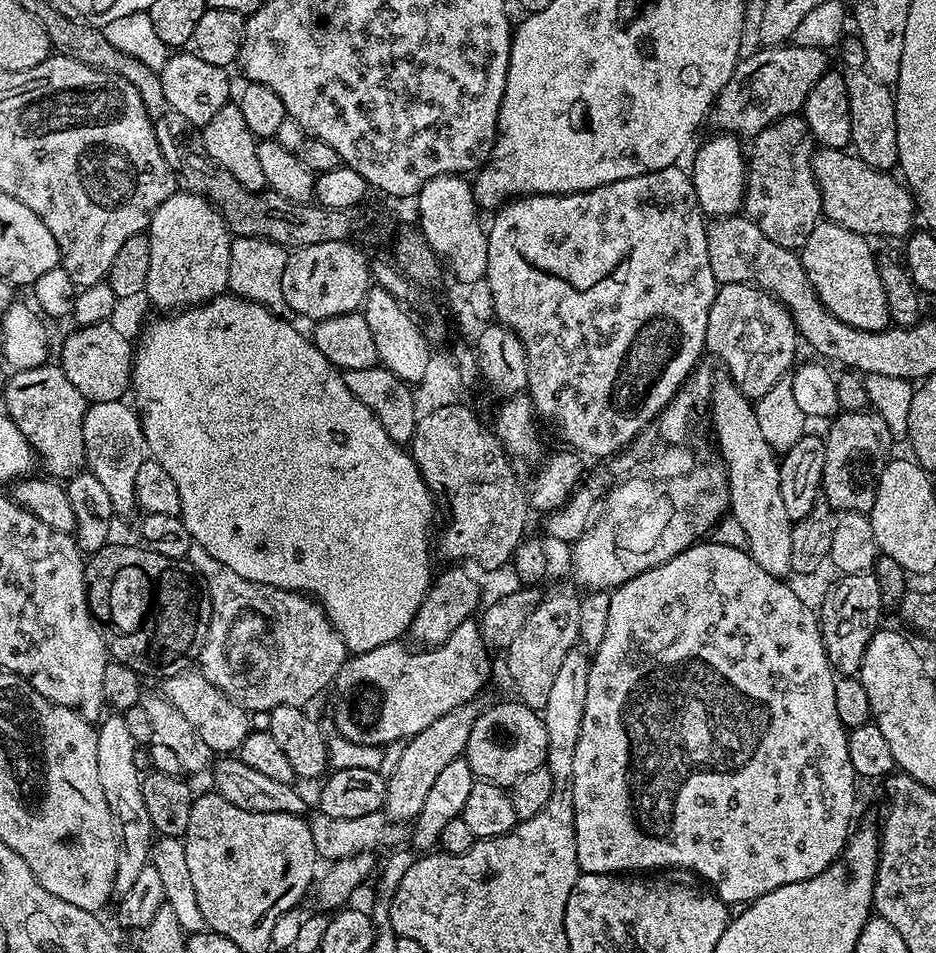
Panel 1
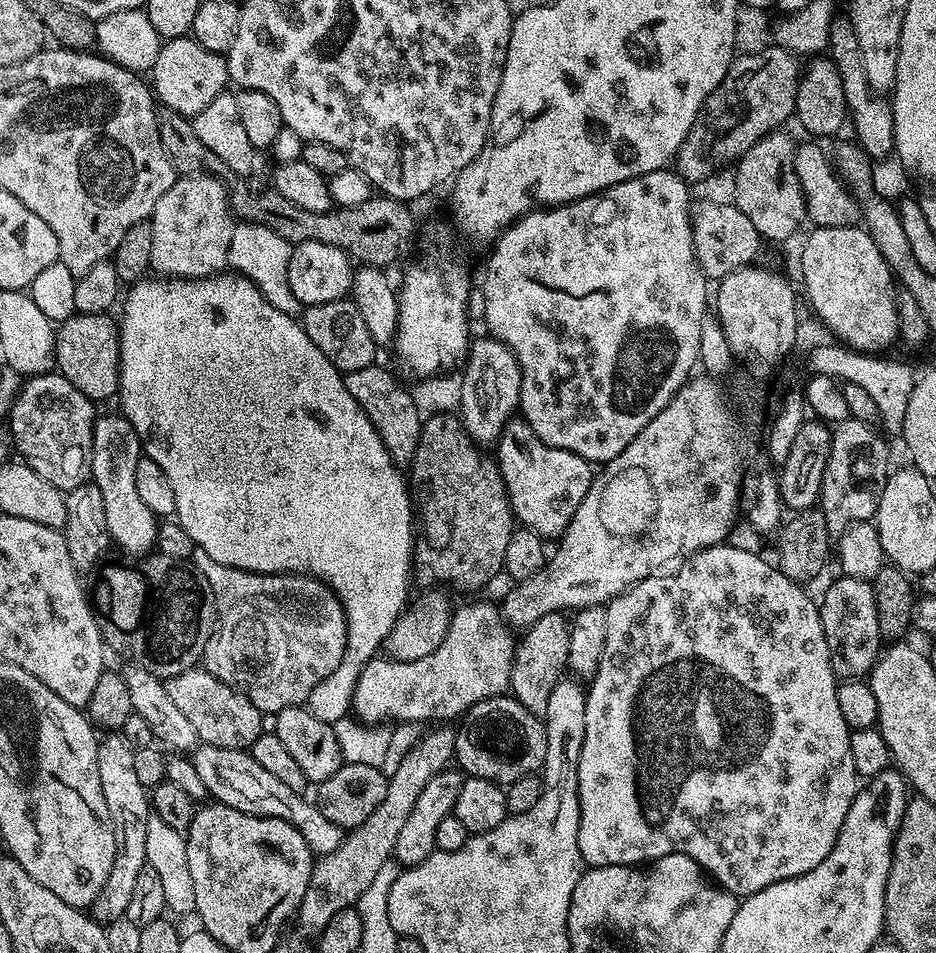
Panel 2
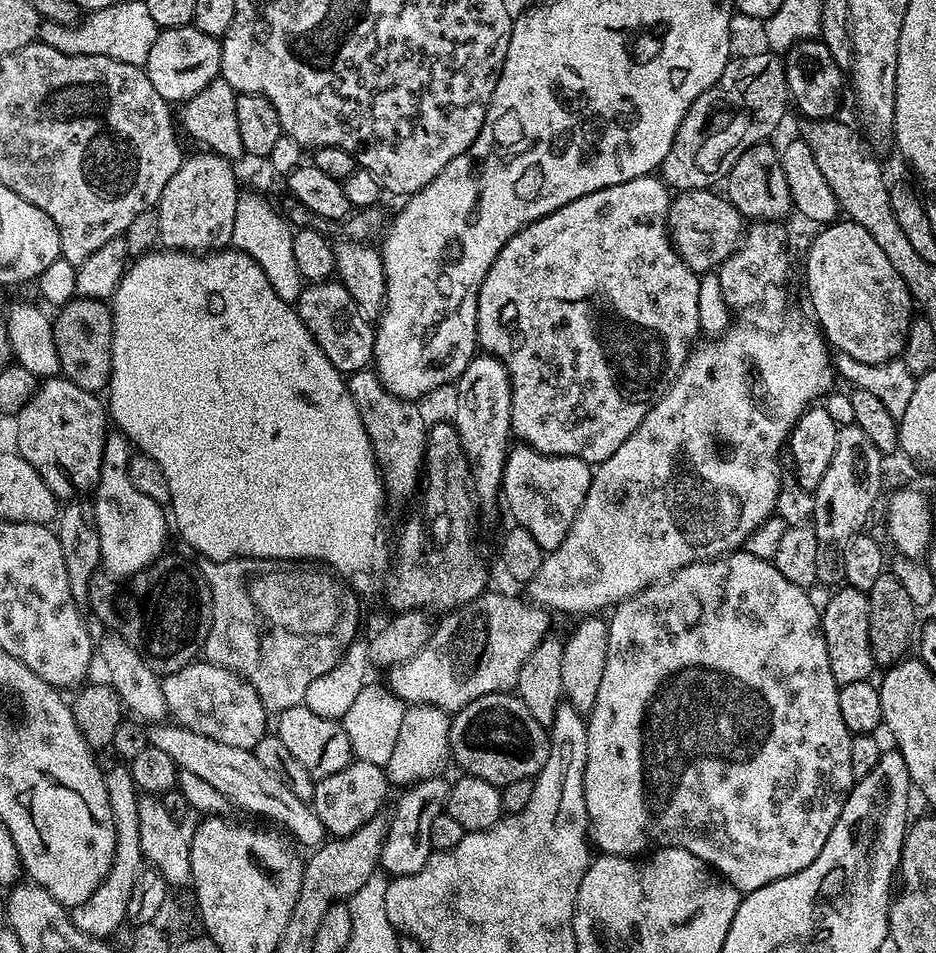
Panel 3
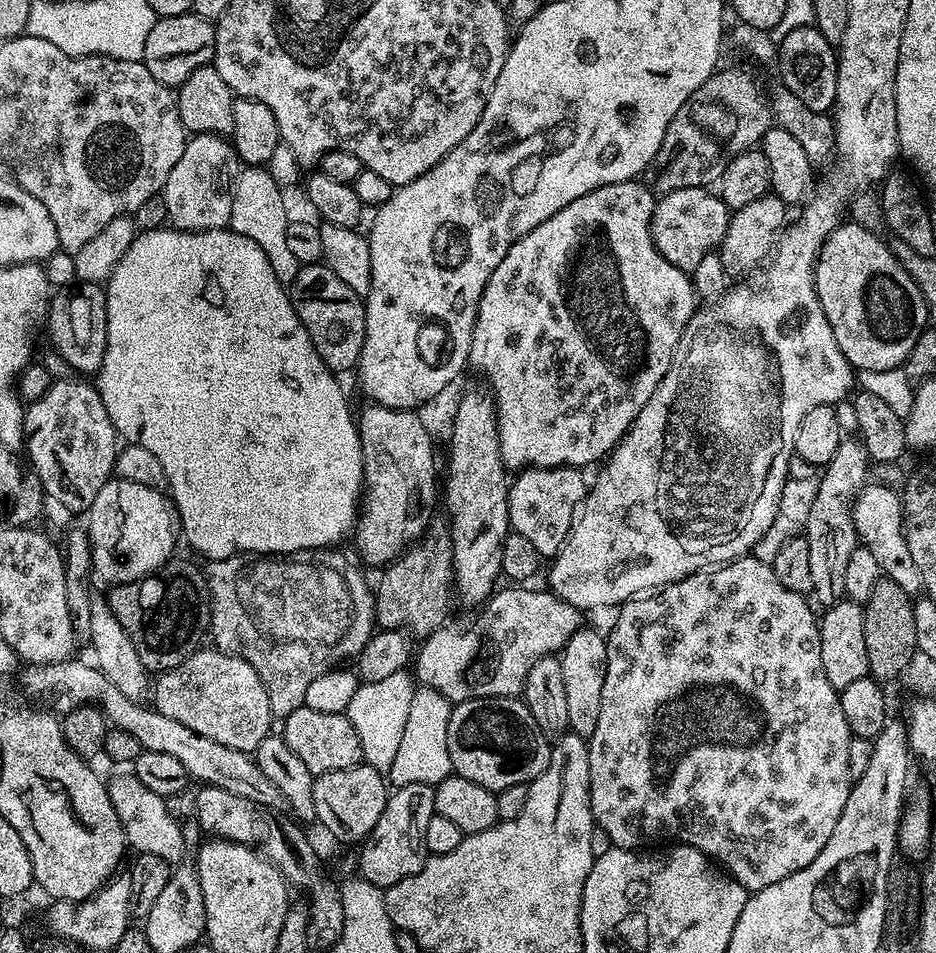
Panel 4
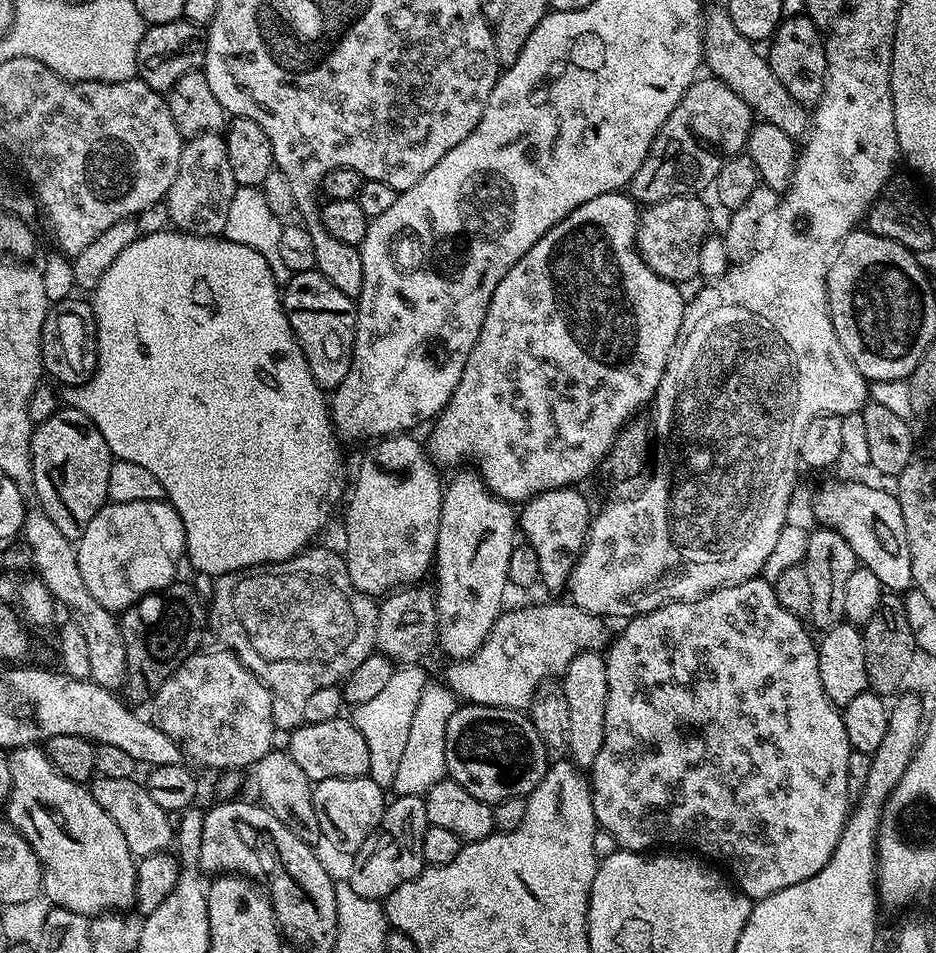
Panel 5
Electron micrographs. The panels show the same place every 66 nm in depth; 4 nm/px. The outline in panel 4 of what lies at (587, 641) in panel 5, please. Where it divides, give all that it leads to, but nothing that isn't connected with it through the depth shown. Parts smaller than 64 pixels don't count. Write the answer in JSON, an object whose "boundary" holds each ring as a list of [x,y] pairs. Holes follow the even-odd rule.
{"boundary":[[[520,586],[501,587],[499,591],[488,597],[486,603],[479,609],[480,617],[468,629],[459,628],[449,623],[434,634],[430,634],[423,641],[420,653],[415,653],[414,676],[425,688],[438,691],[451,702],[465,700],[483,701],[484,696],[516,696],[519,697],[524,690],[526,674],[539,660],[559,653],[567,644],[570,637],[581,627],[581,613],[571,608],[564,600],[553,596],[551,591],[531,592],[528,588]]]}

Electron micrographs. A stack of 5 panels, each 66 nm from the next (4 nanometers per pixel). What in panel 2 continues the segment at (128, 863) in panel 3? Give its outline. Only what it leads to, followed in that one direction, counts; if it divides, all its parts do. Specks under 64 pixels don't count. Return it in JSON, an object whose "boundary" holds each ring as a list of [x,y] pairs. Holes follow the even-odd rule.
{"boundary":[[[112,730],[108,736],[96,745],[98,779],[102,782],[102,798],[110,810],[110,822],[114,830],[114,866],[106,874],[106,886],[98,890],[98,898],[90,905],[90,915],[97,922],[121,919],[126,906],[130,906],[130,897],[138,874],[146,867],[146,822],[150,815],[150,796],[143,784],[134,774],[134,749],[125,738],[123,731]]]}

